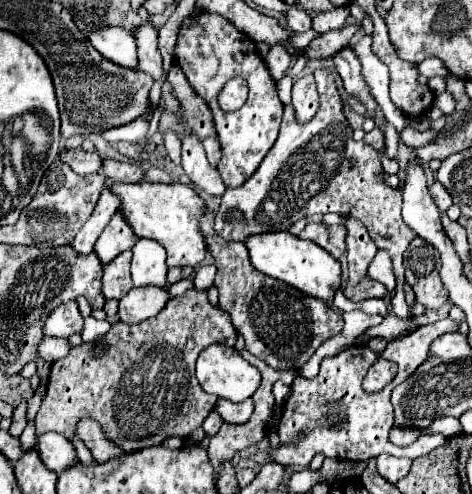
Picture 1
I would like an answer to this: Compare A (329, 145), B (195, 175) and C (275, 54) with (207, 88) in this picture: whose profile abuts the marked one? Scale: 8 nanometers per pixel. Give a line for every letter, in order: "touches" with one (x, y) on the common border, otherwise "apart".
A: touches (265, 154)
B: touches (221, 177)
C: touches (269, 71)

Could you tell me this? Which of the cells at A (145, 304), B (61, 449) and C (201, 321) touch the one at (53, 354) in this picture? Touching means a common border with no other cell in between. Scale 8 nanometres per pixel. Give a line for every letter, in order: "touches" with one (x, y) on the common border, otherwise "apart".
A: apart
B: apart
C: touches (63, 356)

